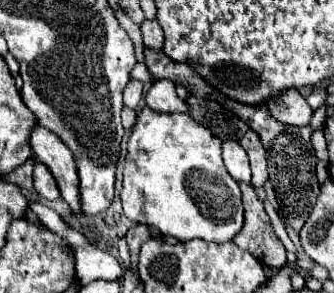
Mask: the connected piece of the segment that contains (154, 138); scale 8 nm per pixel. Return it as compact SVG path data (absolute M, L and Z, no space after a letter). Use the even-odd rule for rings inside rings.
M143 108L133 126L129 138L129 152L123 172L121 190L123 214L135 224L147 224L157 228L165 236L179 238L183 242L193 238L229 242L243 226L243 206L239 184L227 174L221 160L221 140L215 138L205 126L199 126L187 114L159 114Z

